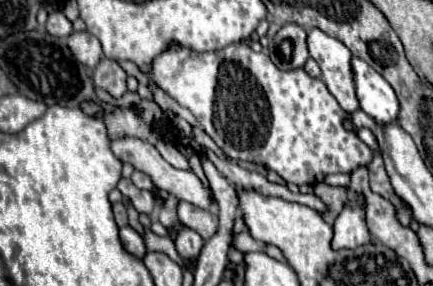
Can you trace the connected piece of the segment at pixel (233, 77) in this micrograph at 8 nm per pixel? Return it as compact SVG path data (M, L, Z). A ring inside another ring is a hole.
M174 44L154 60L150 76L180 106L194 114L204 132L226 156L262 164L290 184L314 186L322 182L326 174L352 172L356 166L366 166L372 160L368 146L344 126L344 122L350 120L350 114L340 108L338 100L328 92L320 78L308 76L304 68L278 70L266 54L254 52L248 44L230 44L216 52L194 52Z

